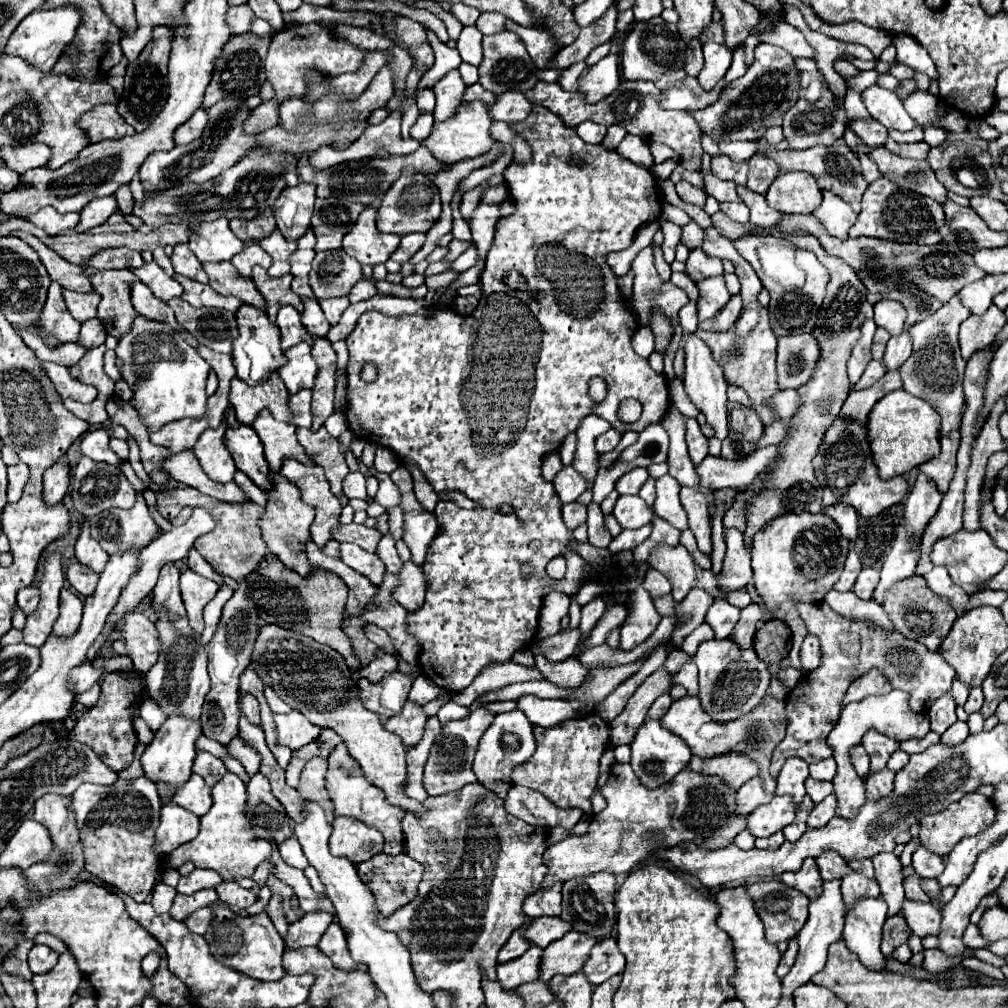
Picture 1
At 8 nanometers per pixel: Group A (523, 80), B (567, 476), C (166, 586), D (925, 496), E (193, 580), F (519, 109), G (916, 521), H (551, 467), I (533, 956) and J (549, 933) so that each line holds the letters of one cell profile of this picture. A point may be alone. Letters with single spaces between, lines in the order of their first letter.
A
B
C
D G
E
F
H
I
J

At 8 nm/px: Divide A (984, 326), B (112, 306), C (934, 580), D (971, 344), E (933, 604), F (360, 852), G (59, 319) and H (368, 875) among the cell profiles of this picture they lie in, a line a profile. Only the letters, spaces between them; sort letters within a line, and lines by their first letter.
A D
B
C
E
F
G
H

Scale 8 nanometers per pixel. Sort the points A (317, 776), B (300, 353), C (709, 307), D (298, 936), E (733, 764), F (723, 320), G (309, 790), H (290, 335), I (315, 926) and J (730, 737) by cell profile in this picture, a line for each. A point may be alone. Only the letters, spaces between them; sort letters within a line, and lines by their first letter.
A G
B
C
D I
E
F
H
J

